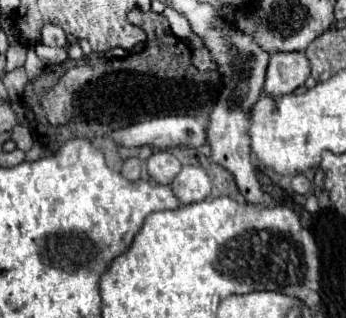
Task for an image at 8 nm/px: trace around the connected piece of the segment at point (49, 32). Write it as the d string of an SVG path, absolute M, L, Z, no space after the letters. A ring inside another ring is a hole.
M44 25L42 27L42 45L50 45L50 47L62 47L66 45L66 33L58 27L58 25Z

